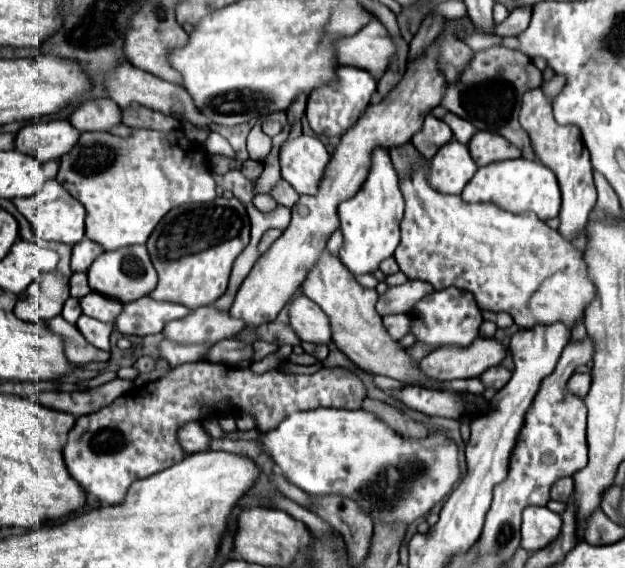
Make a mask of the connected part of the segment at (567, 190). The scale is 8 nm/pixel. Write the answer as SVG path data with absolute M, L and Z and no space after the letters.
M541 88L529 90L523 98L523 106L519 112L519 122L523 130L531 138L533 152L539 162L543 162L547 168L551 168L557 176L559 188L561 188L561 210L559 210L559 234L567 238L571 244L579 246L581 232L587 226L589 214L597 204L597 192L593 184L593 168L590 154L585 144L581 142L581 132L577 126L559 126L553 118L551 100L545 98Z

